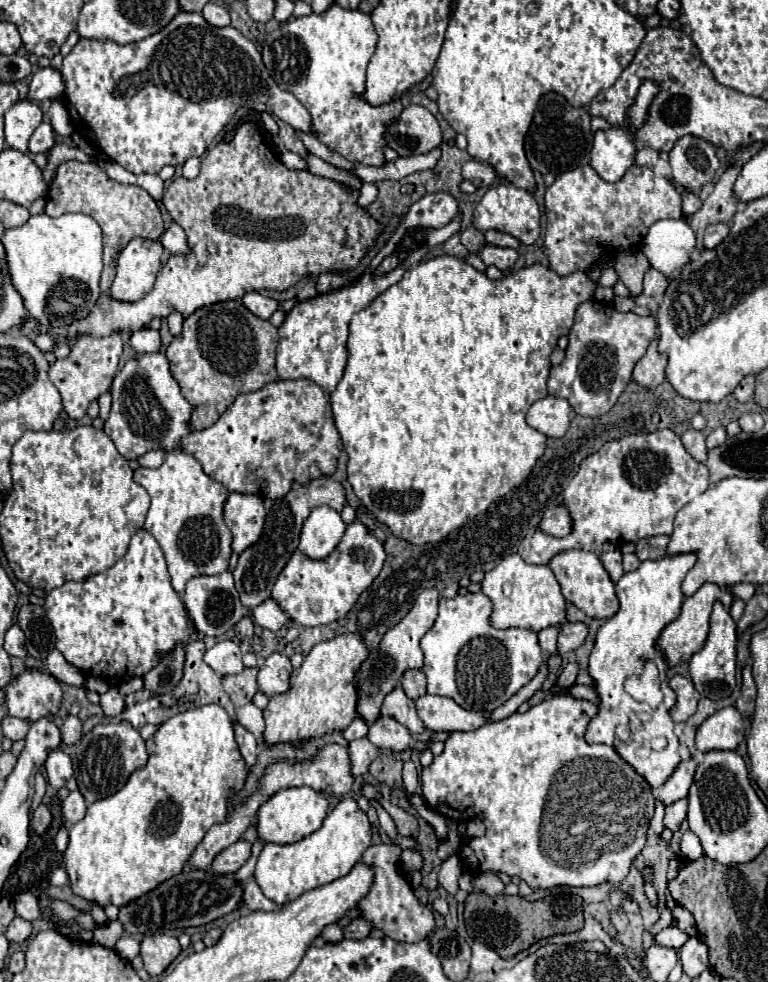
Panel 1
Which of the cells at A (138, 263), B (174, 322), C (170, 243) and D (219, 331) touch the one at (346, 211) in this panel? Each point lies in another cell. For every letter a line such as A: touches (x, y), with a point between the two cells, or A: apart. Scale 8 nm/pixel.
A: touches (145, 294)
B: touches (177, 311)
C: touches (187, 241)
D: touches (211, 304)

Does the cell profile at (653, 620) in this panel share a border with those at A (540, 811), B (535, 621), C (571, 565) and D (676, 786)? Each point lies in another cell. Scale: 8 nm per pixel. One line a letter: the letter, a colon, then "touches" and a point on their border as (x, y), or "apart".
A: touches (615, 751)
B: apart
C: touches (618, 602)
D: touches (669, 776)

